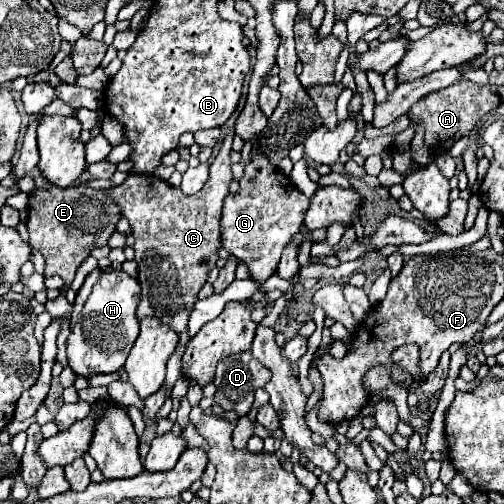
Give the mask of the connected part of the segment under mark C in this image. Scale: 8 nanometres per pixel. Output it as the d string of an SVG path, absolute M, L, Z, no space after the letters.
M233 130L227 132L219 154L211 162L211 174L207 180L207 186L195 196L185 196L179 187L173 187L169 182L157 178L157 176L139 176L139 174L129 174L127 180L121 186L107 188L103 192L111 194L109 198L121 208L121 214L131 222L131 230L135 236L135 260L139 264L139 284L141 284L141 302L137 306L137 318L145 316L155 316L163 326L173 328L177 334L187 330L187 320L189 314L197 302L197 294L207 282L207 272L215 266L217 262L217 248L219 244L219 220L221 220L221 206L223 200L229 194L229 182L231 182L231 140L233 140Z

